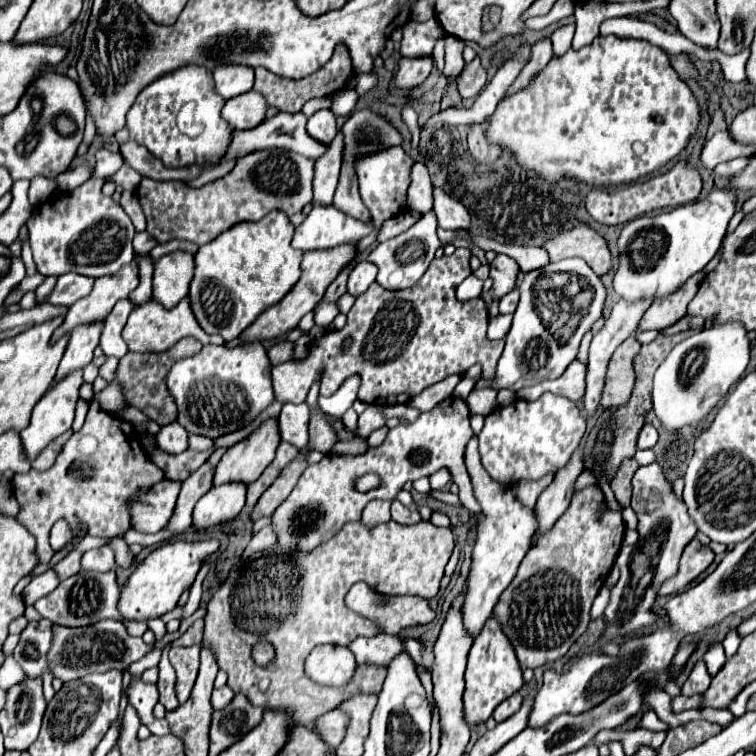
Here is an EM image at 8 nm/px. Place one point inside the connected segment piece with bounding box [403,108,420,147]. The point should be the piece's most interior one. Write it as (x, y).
(410, 117)

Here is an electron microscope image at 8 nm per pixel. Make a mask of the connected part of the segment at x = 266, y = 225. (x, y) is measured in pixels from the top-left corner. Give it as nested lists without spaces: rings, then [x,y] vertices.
[[[271,211],[261,221],[243,221],[235,223],[231,229],[217,235],[213,241],[199,247],[195,253],[195,275],[191,279],[189,287],[189,299],[191,309],[195,313],[195,319],[207,333],[219,333],[225,341],[231,341],[245,331],[265,309],[279,303],[291,287],[297,283],[301,275],[301,251],[291,247],[293,239],[293,223],[285,211]]]

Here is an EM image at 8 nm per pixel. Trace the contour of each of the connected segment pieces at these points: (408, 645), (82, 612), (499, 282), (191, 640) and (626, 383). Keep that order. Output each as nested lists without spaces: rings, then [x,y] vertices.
[[[403,639],[403,644],[408,651],[408,653],[413,657],[413,660],[415,661],[416,665],[423,665],[429,669],[428,666],[425,665],[423,659],[422,659],[422,651],[421,646],[419,645],[418,641],[414,639]]]
[[[81,571],[57,585],[49,595],[35,601],[35,609],[41,617],[49,619],[51,623],[59,623],[63,627],[85,627],[87,623],[95,623],[99,619],[119,619],[117,613],[117,595],[119,585],[115,581],[115,571],[95,573],[95,571]]]
[[[503,255],[503,261],[491,261],[493,287],[489,289],[489,293],[481,293],[481,297],[487,301],[487,305],[501,299],[509,291],[513,291],[515,283],[517,283],[517,275],[519,275],[519,265],[513,257]]]
[[[195,621],[179,639],[173,641],[173,645],[181,645],[181,647],[189,647],[189,645],[195,645],[195,643],[201,643],[201,637],[203,637],[203,621]]]
[[[629,337],[613,353],[607,369],[601,407],[625,407],[629,403],[635,387],[633,359],[639,353],[639,349],[641,349],[641,343]]]

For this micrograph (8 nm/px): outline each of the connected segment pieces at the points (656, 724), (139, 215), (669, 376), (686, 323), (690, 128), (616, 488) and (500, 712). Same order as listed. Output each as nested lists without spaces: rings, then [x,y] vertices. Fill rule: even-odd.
[[[651,707],[645,709],[645,711],[641,713],[641,717],[639,717],[639,725],[637,725],[637,727],[649,729],[649,731],[667,731],[667,725],[661,723],[661,721],[657,719],[657,715],[655,715],[655,711],[653,711]]]
[[[123,191],[123,195],[121,195],[121,207],[123,207],[125,213],[131,217],[135,229],[137,229],[137,231],[143,231],[143,229],[145,229],[145,215],[143,215],[143,211],[141,211],[141,207],[139,207],[137,195],[131,193],[131,191]]]
[[[727,323],[703,329],[673,347],[655,371],[653,411],[661,425],[675,433],[685,425],[701,423],[743,375],[749,363],[747,329],[741,323]]]
[[[687,315],[687,317],[679,319],[679,323],[675,323],[675,325],[667,327],[667,329],[663,329],[663,333],[665,333],[665,335],[675,335],[675,333],[687,331],[687,329],[691,329],[691,327],[703,329],[703,325],[705,325],[705,319],[699,319],[699,317],[691,317],[691,315]]]
[[[607,35],[607,37],[593,39],[591,45],[585,45],[579,51],[569,49],[565,55],[559,55],[559,57],[553,55],[551,61],[545,65],[545,69],[541,69],[525,89],[513,93],[511,97],[503,97],[499,101],[495,113],[483,121],[483,127],[485,127],[485,139],[491,145],[499,145],[501,149],[507,149],[517,165],[539,173],[541,179],[545,179],[549,183],[559,183],[561,179],[577,179],[591,187],[617,187],[617,185],[633,183],[639,177],[651,175],[651,173],[659,171],[661,167],[665,167],[671,159],[675,159],[689,145],[699,123],[701,123],[701,105],[699,105],[697,97],[693,95],[693,91],[689,89],[689,85],[679,79],[677,71],[669,63],[667,53],[661,47],[651,45],[645,39],[619,39],[617,35]]]
[[[629,459],[627,463],[623,463],[615,475],[615,479],[611,481],[611,489],[617,497],[617,501],[623,505],[623,507],[629,507],[629,501],[631,501],[631,477],[633,473],[639,469],[639,463],[635,459]]]
[[[515,693],[515,695],[511,695],[511,699],[505,699],[497,709],[495,709],[495,721],[497,723],[501,723],[501,721],[505,721],[507,717],[511,717],[513,713],[517,713],[519,709],[521,709],[521,703],[523,703],[523,697],[519,695],[519,693]]]

